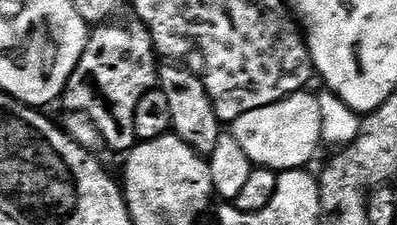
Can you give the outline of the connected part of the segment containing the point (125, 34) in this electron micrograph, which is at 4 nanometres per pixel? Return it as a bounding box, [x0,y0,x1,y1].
[63,22,159,154]

